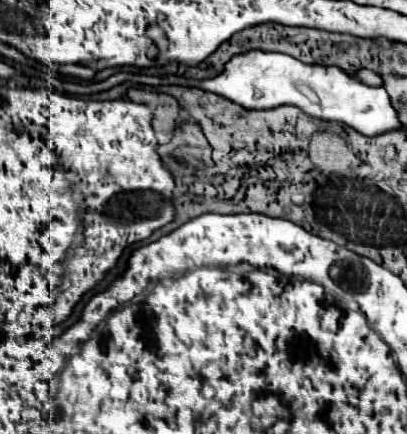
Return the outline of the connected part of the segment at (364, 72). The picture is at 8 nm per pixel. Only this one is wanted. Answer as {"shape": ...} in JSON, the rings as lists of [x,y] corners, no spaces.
{"shape":[[[369,68],[357,70],[355,76],[357,76],[361,82],[365,82],[365,84],[383,84],[381,74],[379,74],[379,72],[373,72],[373,70],[369,70]]]}

